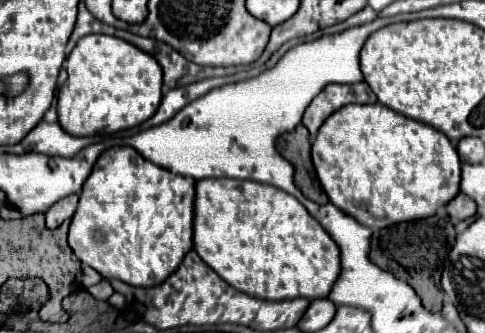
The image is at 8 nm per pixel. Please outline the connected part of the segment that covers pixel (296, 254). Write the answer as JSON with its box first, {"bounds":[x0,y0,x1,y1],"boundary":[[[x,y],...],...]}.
{"bounds":[193,178,341,300],"boundary":[[[231,178],[199,180],[195,192],[197,192],[195,222],[193,222],[195,250],[227,284],[255,298],[317,300],[329,296],[329,290],[333,288],[333,284],[341,274],[341,250],[297,198],[269,184]]]}

